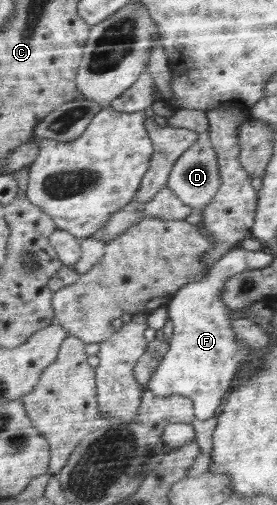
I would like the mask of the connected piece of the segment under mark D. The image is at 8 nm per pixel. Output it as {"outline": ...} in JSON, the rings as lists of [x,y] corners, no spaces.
{"outline":[[[200,136],[185,154],[179,156],[178,162],[174,164],[174,170],[170,172],[170,180],[166,186],[173,189],[187,206],[195,210],[205,208],[207,204],[218,194],[222,186],[221,166],[218,164],[217,150],[213,142],[206,136]]]}

